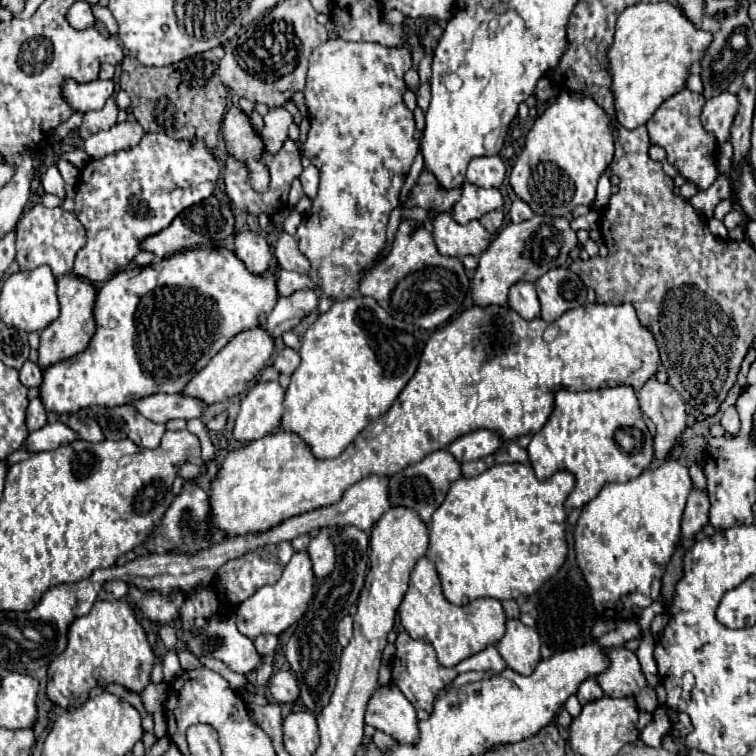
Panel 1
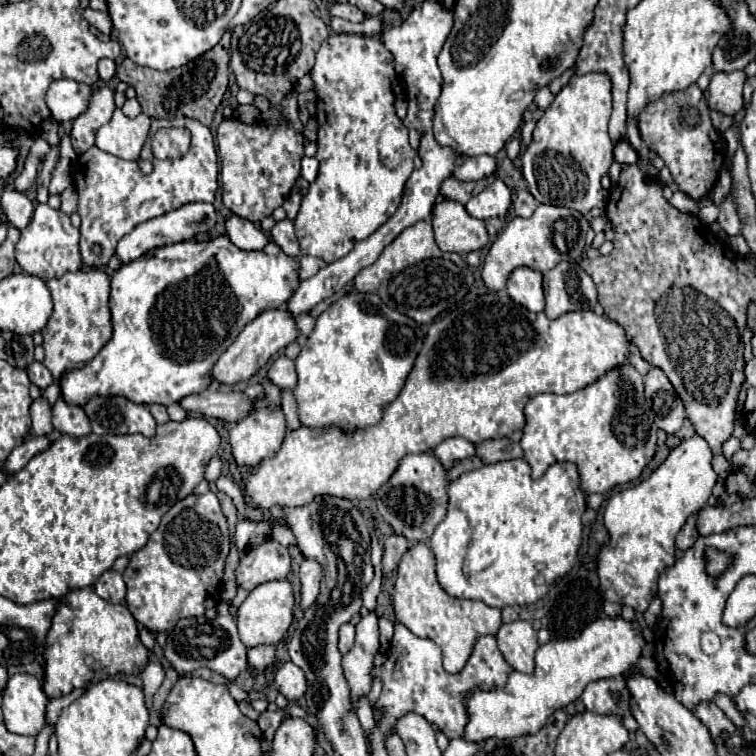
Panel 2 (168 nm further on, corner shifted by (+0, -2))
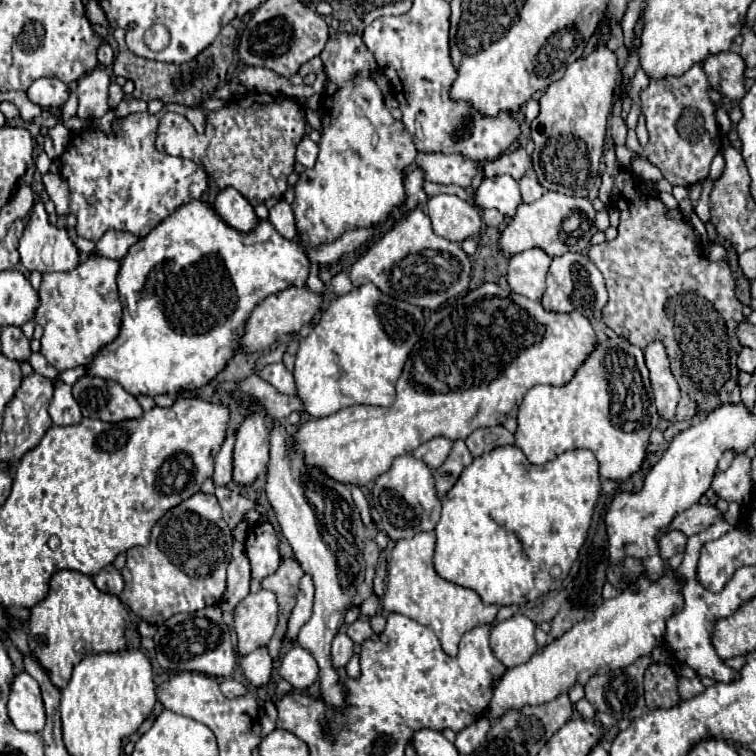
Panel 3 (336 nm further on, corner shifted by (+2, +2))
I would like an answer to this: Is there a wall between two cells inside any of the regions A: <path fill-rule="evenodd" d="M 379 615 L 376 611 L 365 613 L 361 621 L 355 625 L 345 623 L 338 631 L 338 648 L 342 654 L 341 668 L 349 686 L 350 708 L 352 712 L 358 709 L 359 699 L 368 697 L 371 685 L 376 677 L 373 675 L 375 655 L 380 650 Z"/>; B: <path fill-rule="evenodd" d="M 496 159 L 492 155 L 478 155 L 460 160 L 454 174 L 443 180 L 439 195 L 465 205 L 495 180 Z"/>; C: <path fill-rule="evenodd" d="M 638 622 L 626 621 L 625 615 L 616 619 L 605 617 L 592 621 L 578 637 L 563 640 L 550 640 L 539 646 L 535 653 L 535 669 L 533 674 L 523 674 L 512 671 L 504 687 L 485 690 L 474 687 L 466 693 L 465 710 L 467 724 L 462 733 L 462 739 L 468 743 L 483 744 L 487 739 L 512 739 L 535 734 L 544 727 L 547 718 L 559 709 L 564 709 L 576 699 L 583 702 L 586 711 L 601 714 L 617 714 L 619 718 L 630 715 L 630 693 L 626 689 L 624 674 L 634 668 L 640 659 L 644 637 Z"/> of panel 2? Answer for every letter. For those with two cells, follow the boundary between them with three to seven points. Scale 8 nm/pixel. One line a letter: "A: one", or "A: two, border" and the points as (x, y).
A: two, border (356, 626), (353, 644), (342, 654)
B: two, border (453, 175), (465, 181), (476, 181), (484, 177), (494, 176)
C: two, border (623, 676), (617, 675), (593, 680), (582, 690), (580, 698)

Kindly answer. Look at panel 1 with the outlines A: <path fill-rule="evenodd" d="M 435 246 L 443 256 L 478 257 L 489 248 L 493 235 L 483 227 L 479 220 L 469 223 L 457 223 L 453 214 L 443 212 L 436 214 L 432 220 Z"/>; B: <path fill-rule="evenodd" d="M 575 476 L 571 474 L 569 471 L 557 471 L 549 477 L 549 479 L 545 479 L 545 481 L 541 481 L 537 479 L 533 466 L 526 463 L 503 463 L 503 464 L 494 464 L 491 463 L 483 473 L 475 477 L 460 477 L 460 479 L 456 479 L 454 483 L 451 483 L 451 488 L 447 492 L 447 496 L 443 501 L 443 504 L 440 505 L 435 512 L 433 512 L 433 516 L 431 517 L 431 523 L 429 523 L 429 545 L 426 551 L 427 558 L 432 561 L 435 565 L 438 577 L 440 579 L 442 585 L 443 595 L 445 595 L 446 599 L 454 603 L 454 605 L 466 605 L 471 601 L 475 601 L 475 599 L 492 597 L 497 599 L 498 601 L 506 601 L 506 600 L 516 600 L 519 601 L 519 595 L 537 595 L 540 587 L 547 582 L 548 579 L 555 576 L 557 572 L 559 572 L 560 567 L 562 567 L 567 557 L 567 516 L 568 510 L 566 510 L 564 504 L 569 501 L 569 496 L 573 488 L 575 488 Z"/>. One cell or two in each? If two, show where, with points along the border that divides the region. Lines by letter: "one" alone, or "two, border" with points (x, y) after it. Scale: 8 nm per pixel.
A: one
B: one

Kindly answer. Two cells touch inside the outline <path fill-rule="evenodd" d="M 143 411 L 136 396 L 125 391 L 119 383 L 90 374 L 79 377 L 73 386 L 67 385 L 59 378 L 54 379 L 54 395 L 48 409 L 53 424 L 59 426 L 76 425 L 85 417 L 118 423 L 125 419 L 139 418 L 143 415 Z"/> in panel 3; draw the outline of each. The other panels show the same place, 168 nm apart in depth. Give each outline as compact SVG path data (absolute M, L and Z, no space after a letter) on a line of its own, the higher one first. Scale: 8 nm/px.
M85 374L75 381L72 395L84 418L118 423L143 415L144 410L137 402L136 396L125 391L116 381Z
M59 378L54 379L54 395L48 412L53 424L59 426L76 425L84 418L79 404L73 399L72 385Z

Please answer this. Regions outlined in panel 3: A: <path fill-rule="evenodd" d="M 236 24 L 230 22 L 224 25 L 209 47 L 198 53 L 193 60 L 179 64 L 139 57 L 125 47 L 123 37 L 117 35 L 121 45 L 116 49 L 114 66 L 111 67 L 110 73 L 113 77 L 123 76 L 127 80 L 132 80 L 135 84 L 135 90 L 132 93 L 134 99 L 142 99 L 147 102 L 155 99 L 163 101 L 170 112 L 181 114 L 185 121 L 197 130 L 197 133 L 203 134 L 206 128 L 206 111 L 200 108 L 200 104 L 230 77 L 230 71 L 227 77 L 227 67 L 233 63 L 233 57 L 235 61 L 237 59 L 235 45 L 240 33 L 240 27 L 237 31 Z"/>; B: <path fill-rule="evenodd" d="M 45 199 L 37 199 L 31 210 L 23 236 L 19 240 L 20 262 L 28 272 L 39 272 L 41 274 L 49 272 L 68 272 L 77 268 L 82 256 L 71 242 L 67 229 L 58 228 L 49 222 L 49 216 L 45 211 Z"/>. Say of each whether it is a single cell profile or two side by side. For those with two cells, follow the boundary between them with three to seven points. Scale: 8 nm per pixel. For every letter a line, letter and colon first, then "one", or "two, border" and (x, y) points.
A: two, border (168, 106), (172, 102), (199, 107)
B: one

